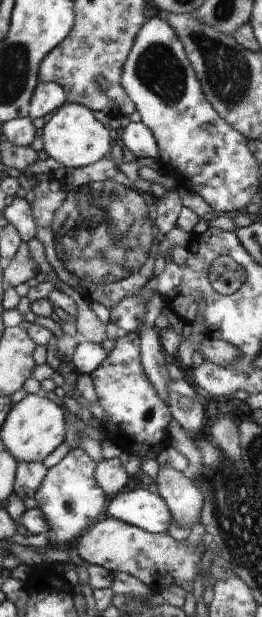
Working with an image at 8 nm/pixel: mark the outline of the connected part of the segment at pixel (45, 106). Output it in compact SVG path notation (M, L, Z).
M40 81L34 91L33 101L30 103L29 118L34 122L42 123L55 110L61 109L66 102L65 89L58 83Z

